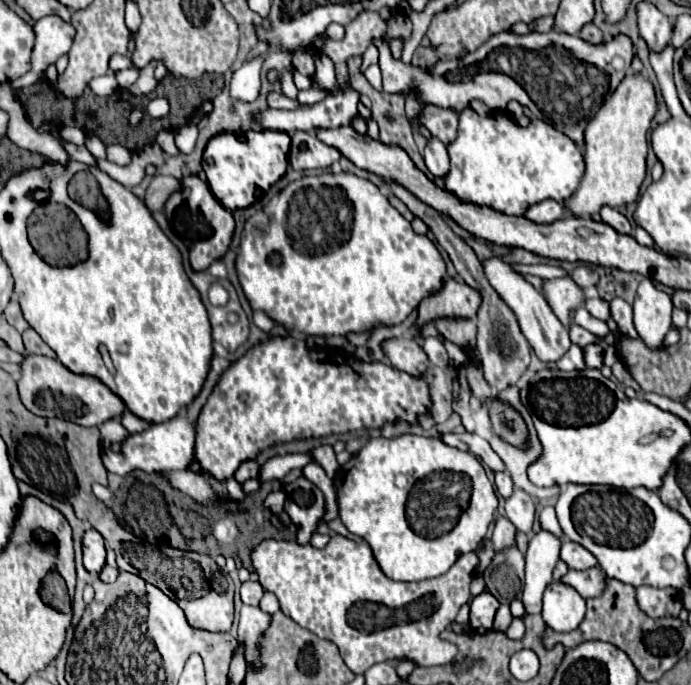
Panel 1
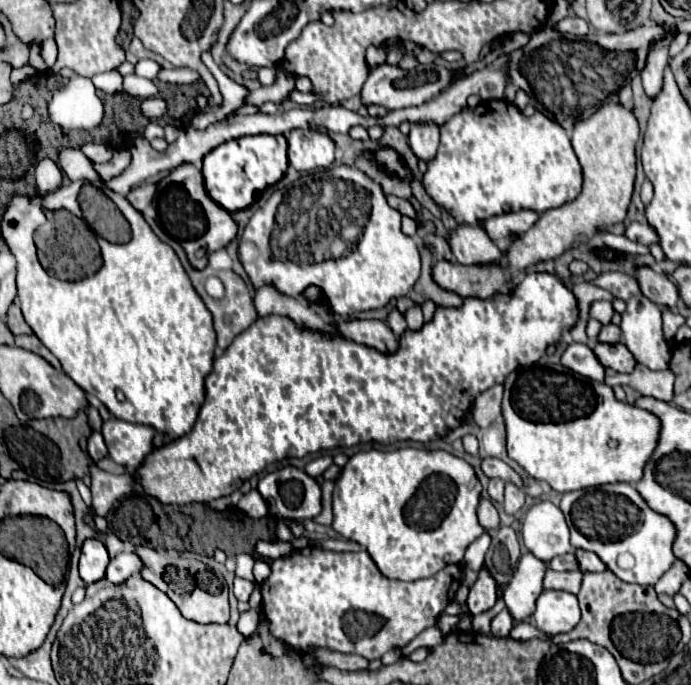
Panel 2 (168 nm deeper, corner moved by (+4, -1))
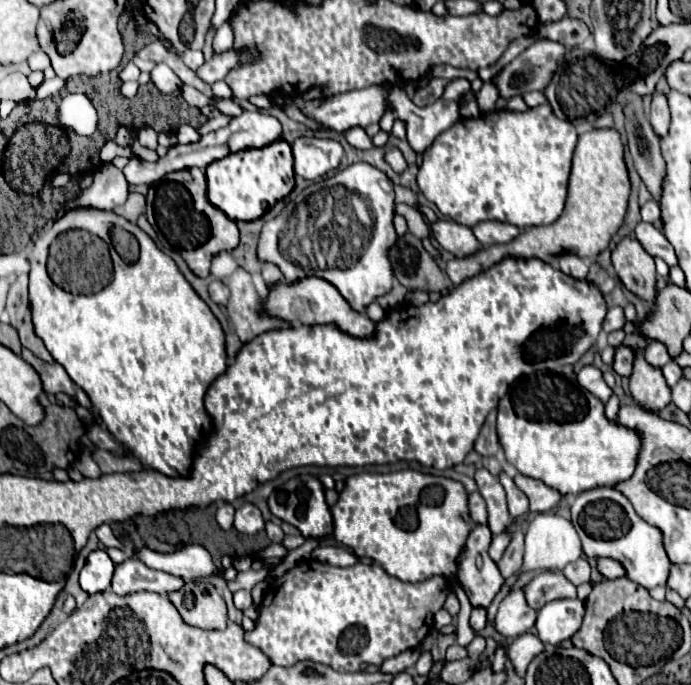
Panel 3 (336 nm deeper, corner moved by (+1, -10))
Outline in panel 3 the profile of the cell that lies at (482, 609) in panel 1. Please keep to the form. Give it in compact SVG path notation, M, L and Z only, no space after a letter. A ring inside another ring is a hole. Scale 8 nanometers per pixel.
M475 526L459 558L459 580L475 608L487 608L503 586L503 576L487 554L491 538L487 526Z

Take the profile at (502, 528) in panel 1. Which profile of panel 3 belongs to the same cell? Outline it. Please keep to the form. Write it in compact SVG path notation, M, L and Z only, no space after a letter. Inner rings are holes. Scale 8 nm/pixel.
M479 492L469 494L469 512L471 512L473 524L487 524L487 506Z

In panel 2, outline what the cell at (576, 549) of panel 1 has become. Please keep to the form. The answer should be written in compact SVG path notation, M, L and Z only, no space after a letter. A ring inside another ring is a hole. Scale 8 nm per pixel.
M584 549L576 551L576 559L580 563L580 571L606 571L608 569L596 553L590 553Z

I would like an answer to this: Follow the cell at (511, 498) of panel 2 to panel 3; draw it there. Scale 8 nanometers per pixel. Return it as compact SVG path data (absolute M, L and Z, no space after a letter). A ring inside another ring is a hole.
M505 472L499 474L499 482L503 484L503 488L505 488L505 492L507 492L509 514L511 514L513 518L523 516L523 514L529 510L529 500L527 500L527 496L515 486L515 482L513 482Z

